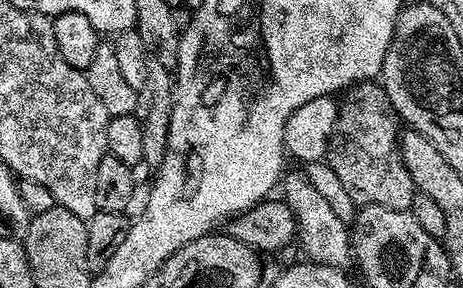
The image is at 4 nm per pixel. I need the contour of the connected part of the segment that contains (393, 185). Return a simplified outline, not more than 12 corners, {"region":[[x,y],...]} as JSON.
{"region":[[384,87],[348,88],[327,164],[356,205],[415,188]]}

